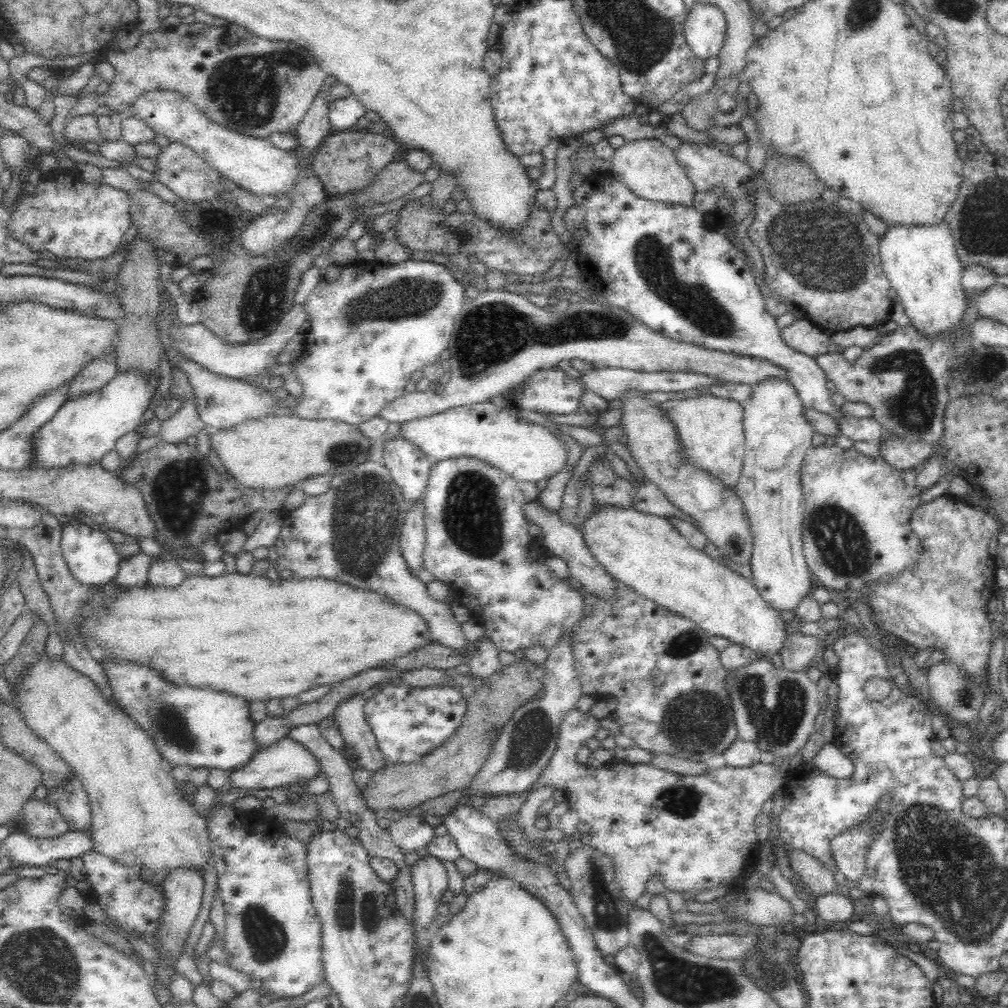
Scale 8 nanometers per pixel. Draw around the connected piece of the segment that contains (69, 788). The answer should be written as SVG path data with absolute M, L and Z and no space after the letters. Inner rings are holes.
M70 774L62 786L54 786L46 790L42 801L52 804L68 823L68 831L91 830L91 806L89 796L79 777Z

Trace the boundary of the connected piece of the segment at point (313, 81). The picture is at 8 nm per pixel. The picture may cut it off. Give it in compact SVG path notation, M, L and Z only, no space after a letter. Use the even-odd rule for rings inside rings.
M195 21L192 24L181 23L170 31L142 31L138 44L133 48L127 52L107 48L102 52L102 59L110 62L115 70L108 91L102 95L82 94L71 110L72 117L94 114L104 104L125 116L142 93L169 90L180 93L216 124L240 134L265 139L272 133L288 134L297 128L327 76L310 51L303 46L292 41L264 39L250 33L243 26L229 22L218 27Z

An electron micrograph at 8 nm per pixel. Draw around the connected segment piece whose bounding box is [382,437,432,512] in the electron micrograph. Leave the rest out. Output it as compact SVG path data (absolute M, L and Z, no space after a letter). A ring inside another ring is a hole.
M400 437L384 446L382 462L400 487L410 512L424 496L432 463L416 446Z

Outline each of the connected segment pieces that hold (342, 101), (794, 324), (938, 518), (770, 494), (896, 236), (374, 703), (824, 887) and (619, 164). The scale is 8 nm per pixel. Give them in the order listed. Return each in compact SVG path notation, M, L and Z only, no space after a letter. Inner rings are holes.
M353 94L333 100L329 106L330 128L332 132L353 129L367 112L367 108Z
M798 316L788 326L781 328L782 340L788 347L808 356L829 352L831 334L812 324L808 318Z
M948 494L942 496L936 496L932 498L931 502L923 503L918 506L912 514L912 525L913 531L920 537L921 545L923 549L921 550L921 555L919 560L922 560L922 566L916 563L916 566L911 566L904 574L900 573L898 578L889 578L885 581L880 581L876 583L872 588L868 588L865 591L868 598L870 598L870 604L872 604L872 610L874 610L874 618L876 618L876 626L879 628L880 632L883 634L894 634L902 640L906 640L906 644L912 644L917 649L926 649L928 647L939 648L946 652L946 661L948 663L957 664L963 672L979 678L979 683L984 684L985 689L985 679L986 679L986 666L987 659L990 654L990 647L994 639L992 638L992 627L990 627L990 620L988 620L988 603L989 600L996 596L995 590L997 589L995 583L995 572L1000 565L999 561L990 554L989 547L991 538L999 532L999 528L1002 524L999 520L994 517L992 513L987 510L981 510L967 505L964 501L957 499L956 497Z
M774 380L755 386L752 400L742 406L746 450L741 475L734 491L748 516L748 529L752 535L752 554L748 560L752 574L750 580L760 597L783 618L786 612L795 614L803 598L812 593L811 574L803 554L803 525L807 509L801 485L801 466L807 451L812 447L815 431L806 421L805 407L789 382Z
M940 220L926 226L888 224L887 228L878 240L883 271L912 326L926 336L956 332L960 328L966 299L961 285L963 270L949 223Z
M391 683L378 691L364 705L376 745L386 764L407 765L442 746L457 733L467 711L467 699L456 686L416 686Z
M792 851L787 859L790 859L787 861L788 866L800 876L812 898L820 895L840 894L838 890L840 884L836 881L834 872L817 862L816 858L810 854L805 854L804 851Z
M650 138L625 141L611 156L612 173L620 183L627 186L636 196L649 201L692 206L695 188L688 180L675 151L661 140Z

